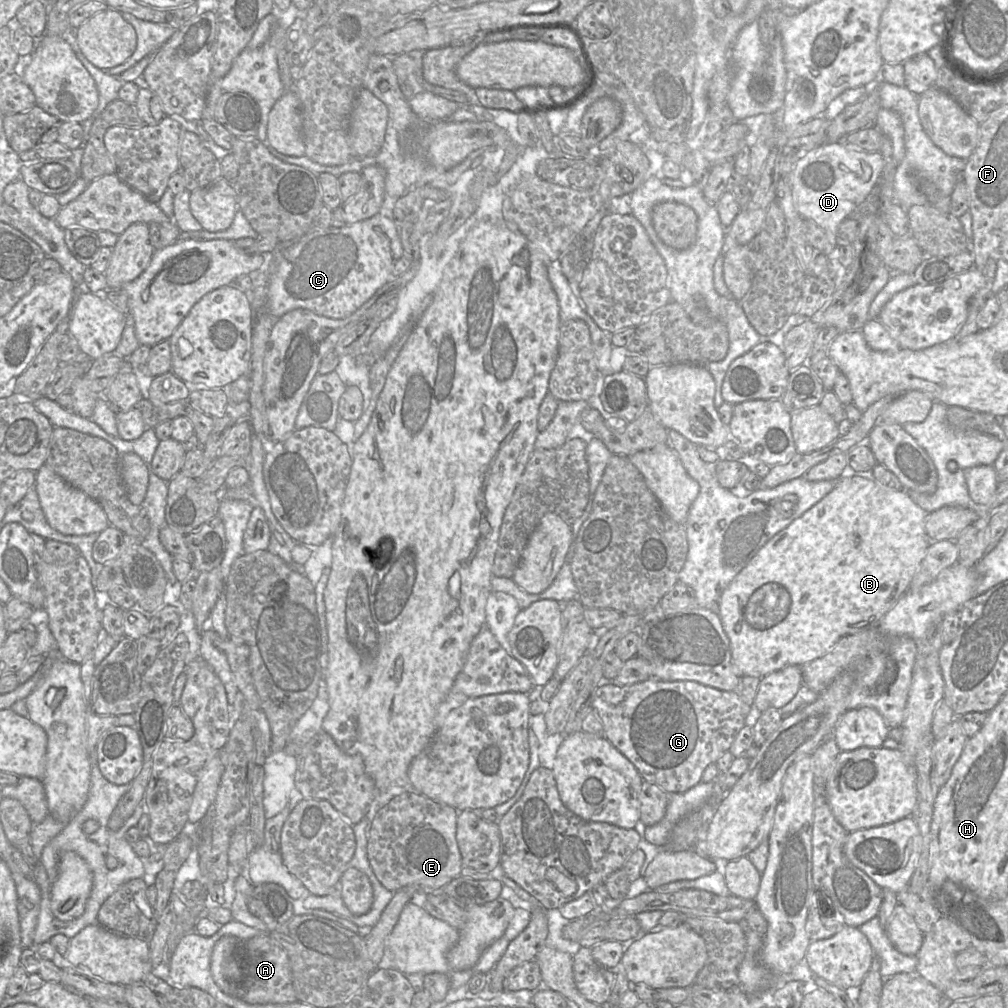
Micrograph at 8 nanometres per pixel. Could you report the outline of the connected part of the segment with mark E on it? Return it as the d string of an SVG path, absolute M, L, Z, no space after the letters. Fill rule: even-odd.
M413 790L391 798L373 817L368 831L367 857L379 882L395 892L411 887L431 894L460 876L463 868L456 840L459 811Z

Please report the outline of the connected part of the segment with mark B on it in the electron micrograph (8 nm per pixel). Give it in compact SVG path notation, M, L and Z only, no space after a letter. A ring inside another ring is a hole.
M855 475L840 479L836 487L823 499L772 537L722 592L717 613L730 641L735 673L739 677L762 678L787 666L802 667L827 654L842 637L878 626L882 617L908 590L910 582L931 544L931 540L925 532L925 518L928 514L912 500L908 491L885 486L871 475Z

